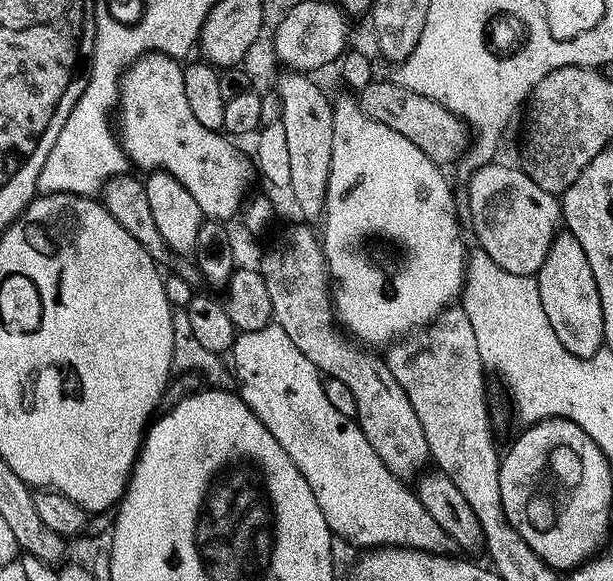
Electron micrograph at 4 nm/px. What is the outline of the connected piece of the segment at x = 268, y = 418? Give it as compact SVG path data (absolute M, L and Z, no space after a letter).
M269 322L253 331L239 332L232 344L229 358L233 360L233 368L241 388L239 395L301 470L332 535L361 546L360 548L392 546L413 548L435 555L446 555L452 549L453 541L431 518L415 492L409 486L407 488L404 485L406 483L385 466L380 455L369 445L369 440L365 438L358 423L349 416L348 419L329 401L321 382L323 376L320 370L295 346L276 322Z

